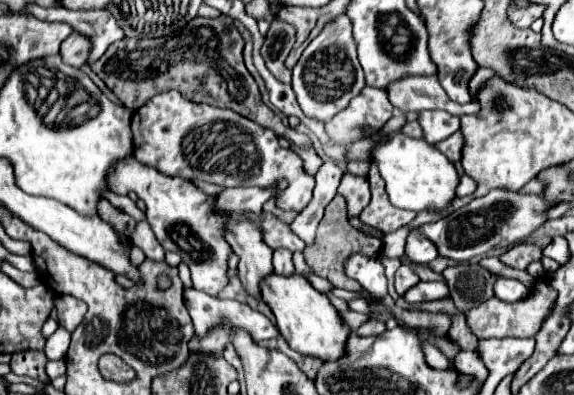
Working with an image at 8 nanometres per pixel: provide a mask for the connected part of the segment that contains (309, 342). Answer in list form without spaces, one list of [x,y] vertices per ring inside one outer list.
[[[294,274],[292,278],[268,276],[262,284],[262,298],[276,316],[276,326],[292,350],[320,358],[322,362],[336,362],[346,356],[346,342],[350,336],[348,324],[332,306],[328,294],[318,292],[306,278]]]

